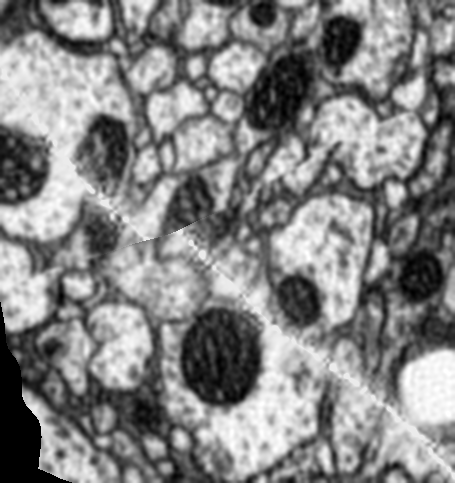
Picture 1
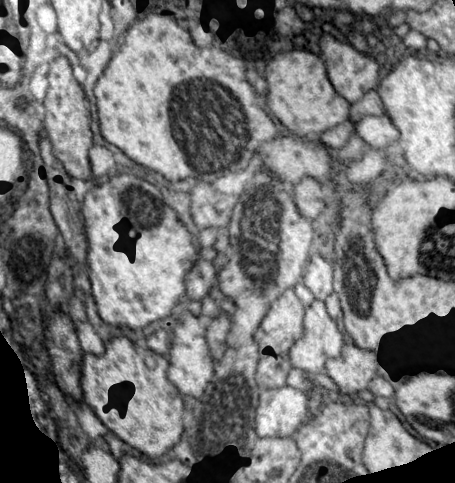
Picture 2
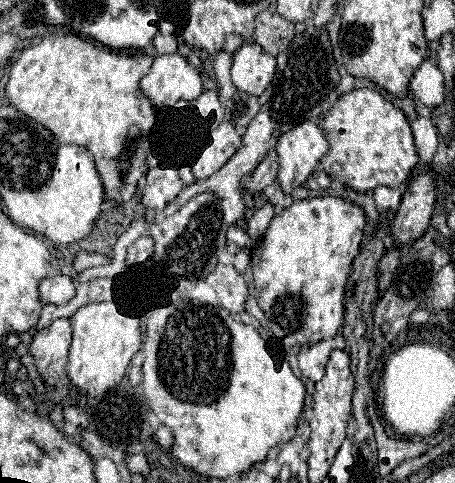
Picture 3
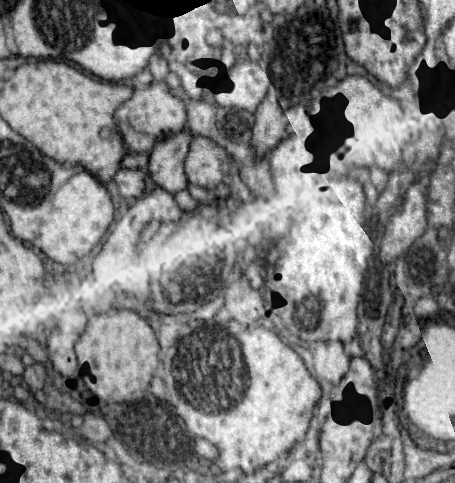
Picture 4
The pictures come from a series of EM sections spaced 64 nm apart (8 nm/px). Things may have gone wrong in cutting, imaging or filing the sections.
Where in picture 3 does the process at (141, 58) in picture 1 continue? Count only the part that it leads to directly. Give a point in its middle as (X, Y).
(169, 80)

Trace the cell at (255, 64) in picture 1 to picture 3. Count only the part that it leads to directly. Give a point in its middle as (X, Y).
(253, 71)

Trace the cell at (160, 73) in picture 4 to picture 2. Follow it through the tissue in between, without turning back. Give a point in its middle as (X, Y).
(378, 386)

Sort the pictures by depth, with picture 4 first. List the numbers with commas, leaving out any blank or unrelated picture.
4, 3, 2, 1

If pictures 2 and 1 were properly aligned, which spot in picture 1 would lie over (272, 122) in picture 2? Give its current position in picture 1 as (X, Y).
(160, 332)

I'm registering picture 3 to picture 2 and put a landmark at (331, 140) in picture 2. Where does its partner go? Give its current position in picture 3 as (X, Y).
(104, 291)

